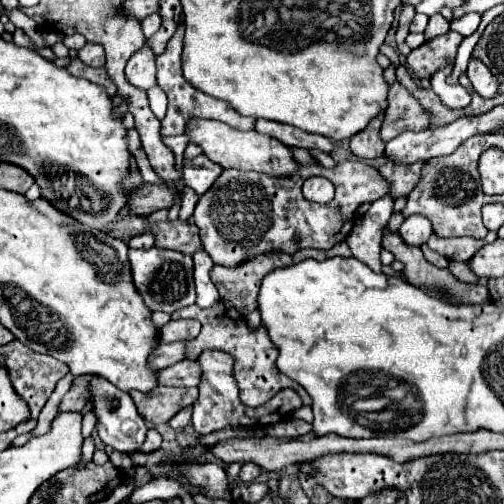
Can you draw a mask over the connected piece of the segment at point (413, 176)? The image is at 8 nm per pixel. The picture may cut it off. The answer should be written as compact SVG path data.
M387 161L383 167L379 167L379 171L383 173L385 179L391 179L391 195L393 197L399 197L399 195L407 195L415 183L419 181L421 177L421 169L423 169L425 161L417 161L417 163L411 163L411 165L403 165L403 163L391 163Z

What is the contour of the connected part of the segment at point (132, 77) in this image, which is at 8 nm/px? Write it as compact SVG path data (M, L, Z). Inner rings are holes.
M145 43L139 51L135 51L125 67L127 81L139 89L149 89L155 85L155 53Z

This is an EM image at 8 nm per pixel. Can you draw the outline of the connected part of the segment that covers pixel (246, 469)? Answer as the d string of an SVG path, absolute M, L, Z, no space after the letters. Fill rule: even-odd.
M247 461L247 463L241 465L241 473L239 473L239 479L241 479L241 481L251 483L251 481L255 481L259 475L261 475L261 467L259 467L257 463Z

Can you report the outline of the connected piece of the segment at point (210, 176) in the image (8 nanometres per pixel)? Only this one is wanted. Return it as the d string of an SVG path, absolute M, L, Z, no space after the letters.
M195 157L191 161L185 161L183 165L185 165L183 171L187 171L183 181L197 195L203 195L211 187L211 183L219 177L219 171L221 171L221 167L211 163L207 157Z

